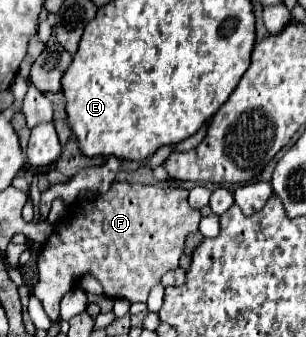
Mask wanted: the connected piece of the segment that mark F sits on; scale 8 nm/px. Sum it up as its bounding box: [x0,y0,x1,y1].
[32,181,200,321]

